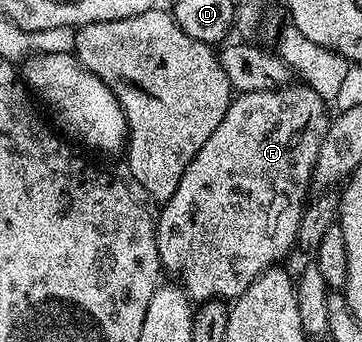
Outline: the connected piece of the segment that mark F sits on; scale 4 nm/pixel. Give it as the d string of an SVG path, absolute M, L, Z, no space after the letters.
M287 85L279 87L277 91L244 91L237 97L231 98L228 113L224 113L224 121L216 125L216 133L204 141L200 153L192 157L188 169L184 169L184 177L180 177L180 185L176 185L176 193L166 203L161 204L156 215L156 245L160 253L160 261L167 272L175 275L177 282L183 291L194 301L205 301L217 299L219 301L233 301L239 299L252 285L252 281L259 279L269 267L281 264L282 258L291 250L295 250L298 242L298 226L301 223L304 204L307 202L312 180L314 178L314 166L317 161L317 154L320 153L321 142L324 141L328 116L326 117L327 100L320 97L309 85L298 85L294 87Z

